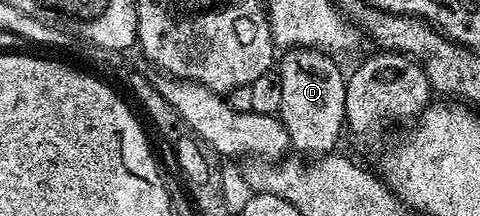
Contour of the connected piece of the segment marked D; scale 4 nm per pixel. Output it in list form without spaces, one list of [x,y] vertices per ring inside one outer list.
[[[293,46],[281,54],[284,55],[281,58],[279,55],[278,73],[282,86],[282,102],[278,117],[286,128],[291,149],[304,156],[333,153],[337,149],[336,141],[340,138],[340,129],[343,131],[346,126],[345,71],[340,71],[340,66],[336,63],[339,61],[333,55],[311,46]]]

